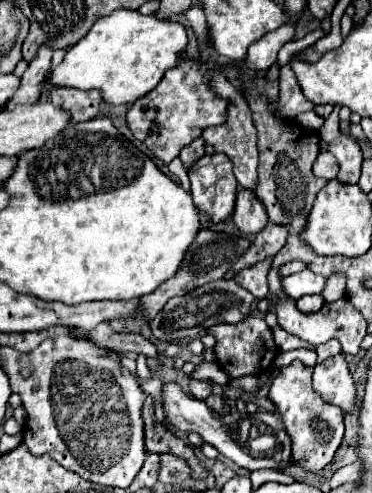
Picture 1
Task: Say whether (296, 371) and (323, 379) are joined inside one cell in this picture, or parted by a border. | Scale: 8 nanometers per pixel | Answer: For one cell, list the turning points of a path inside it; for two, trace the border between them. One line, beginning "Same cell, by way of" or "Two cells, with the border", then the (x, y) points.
Two cells, with the border (313, 368), (311, 380), (314, 391), (319, 393), (320, 397), (327, 404), (339, 407), (344, 414)

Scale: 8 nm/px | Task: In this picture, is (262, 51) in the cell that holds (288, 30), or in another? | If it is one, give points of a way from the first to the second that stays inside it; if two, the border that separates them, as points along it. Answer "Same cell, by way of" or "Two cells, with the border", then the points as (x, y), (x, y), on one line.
Same cell, by way of (274, 41)

